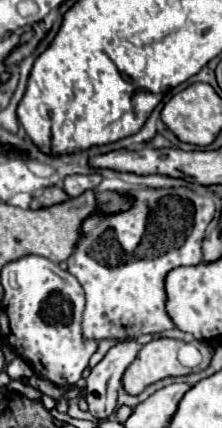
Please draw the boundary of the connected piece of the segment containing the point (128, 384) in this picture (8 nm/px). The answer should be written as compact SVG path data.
M158 337L146 343L134 363L126 369L122 377L124 391L128 395L140 395L148 385L176 375L188 375L192 369L184 367L176 353L178 353L180 341Z

